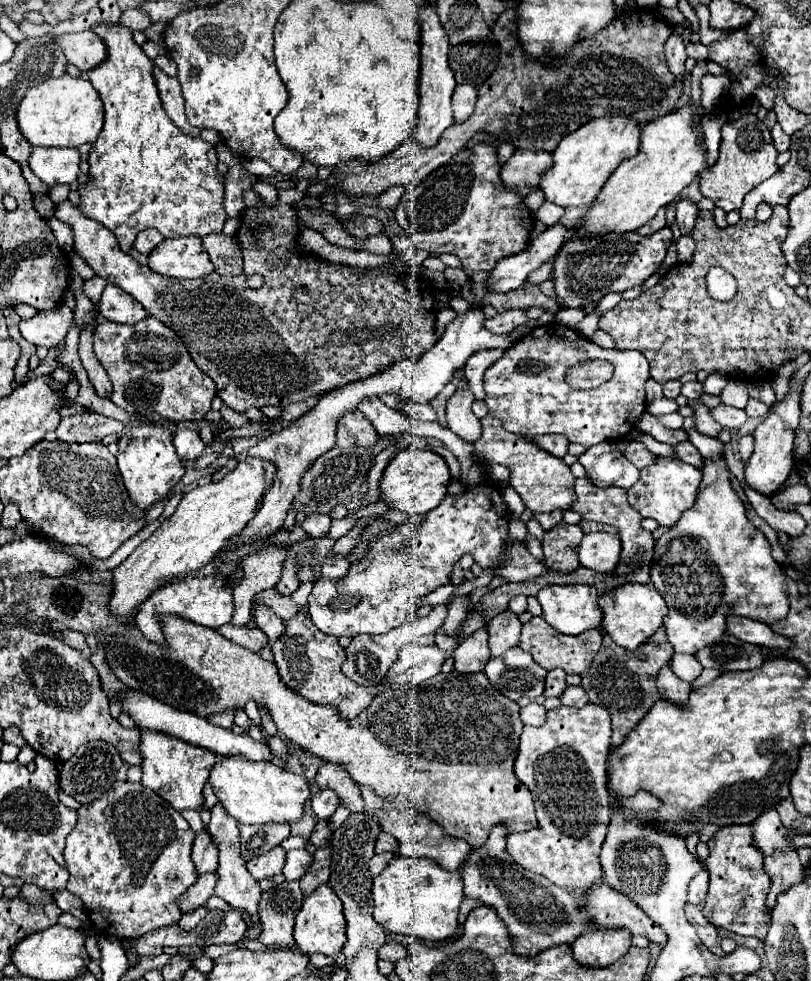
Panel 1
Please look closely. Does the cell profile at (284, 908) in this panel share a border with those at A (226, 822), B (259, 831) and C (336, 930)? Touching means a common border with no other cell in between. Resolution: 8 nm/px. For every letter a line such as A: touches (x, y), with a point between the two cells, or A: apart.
A: touches (258, 917)
B: apart
C: touches (294, 920)

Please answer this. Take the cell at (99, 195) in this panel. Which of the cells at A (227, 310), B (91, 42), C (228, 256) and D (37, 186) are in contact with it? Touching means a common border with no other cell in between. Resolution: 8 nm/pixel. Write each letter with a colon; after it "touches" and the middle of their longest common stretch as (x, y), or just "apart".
A: touches (104, 226)
B: touches (105, 47)
C: touches (211, 233)
D: apart

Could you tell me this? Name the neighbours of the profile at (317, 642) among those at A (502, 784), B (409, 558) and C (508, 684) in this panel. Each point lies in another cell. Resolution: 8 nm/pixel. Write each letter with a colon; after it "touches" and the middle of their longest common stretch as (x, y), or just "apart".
A: touches (318, 703)
B: touches (320, 629)
C: apart

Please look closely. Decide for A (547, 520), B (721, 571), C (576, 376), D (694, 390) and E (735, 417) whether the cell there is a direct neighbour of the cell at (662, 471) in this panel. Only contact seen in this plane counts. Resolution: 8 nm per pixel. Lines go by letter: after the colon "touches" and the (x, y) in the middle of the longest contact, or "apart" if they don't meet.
A: apart
B: touches (694, 501)
C: apart
D: apart
E: apart

